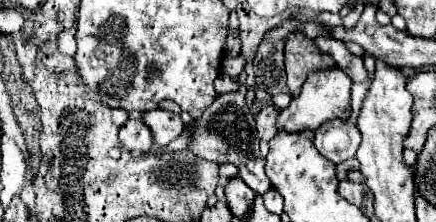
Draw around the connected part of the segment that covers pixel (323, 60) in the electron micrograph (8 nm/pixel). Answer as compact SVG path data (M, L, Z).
M301 31L287 35L285 39L285 71L287 71L287 87L293 97L299 95L301 85L305 83L307 75L317 69L331 69L335 61L331 55L325 55L315 47L315 43L305 37Z

